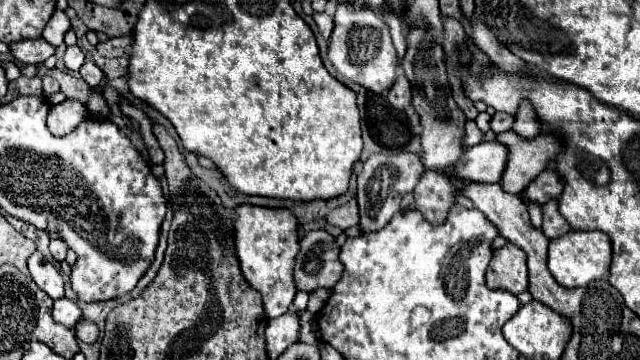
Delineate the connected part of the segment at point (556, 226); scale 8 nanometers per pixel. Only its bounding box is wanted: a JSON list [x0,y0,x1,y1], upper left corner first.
[542,200,570,240]

